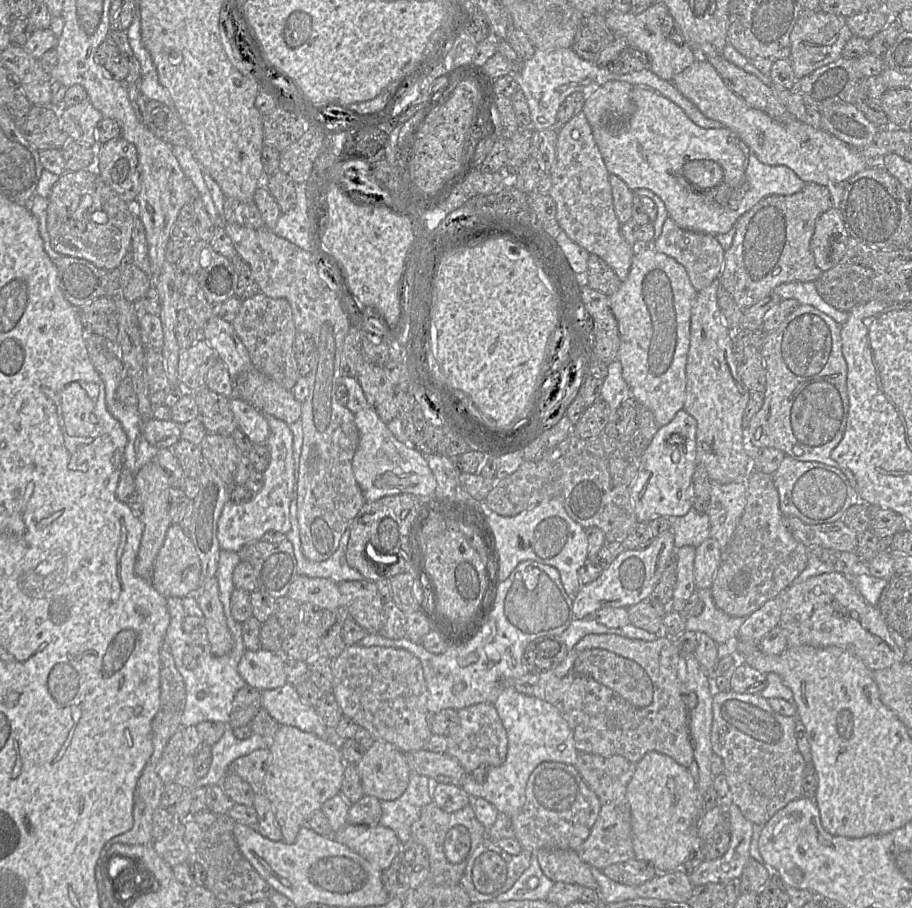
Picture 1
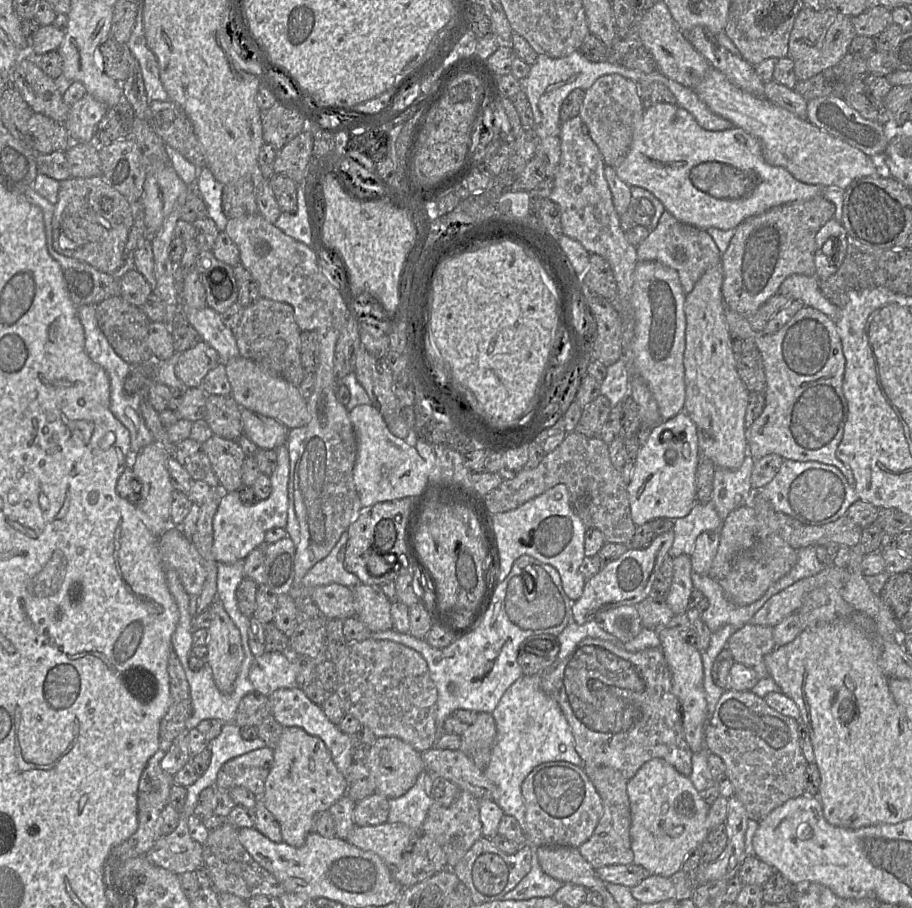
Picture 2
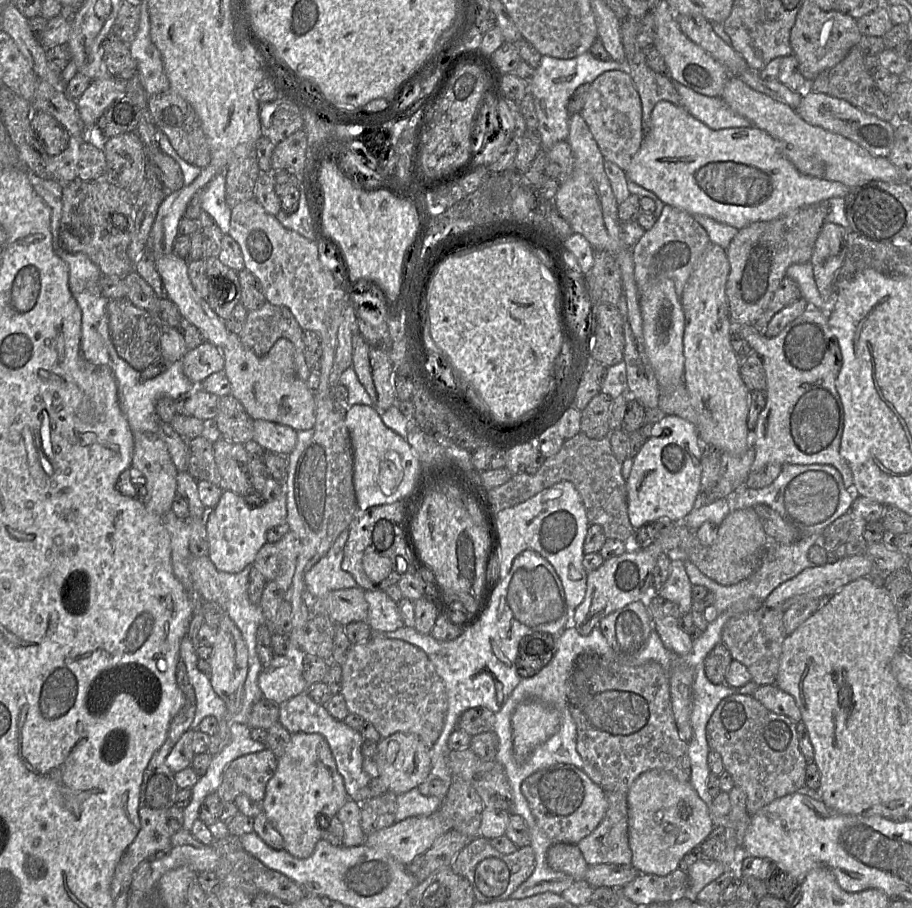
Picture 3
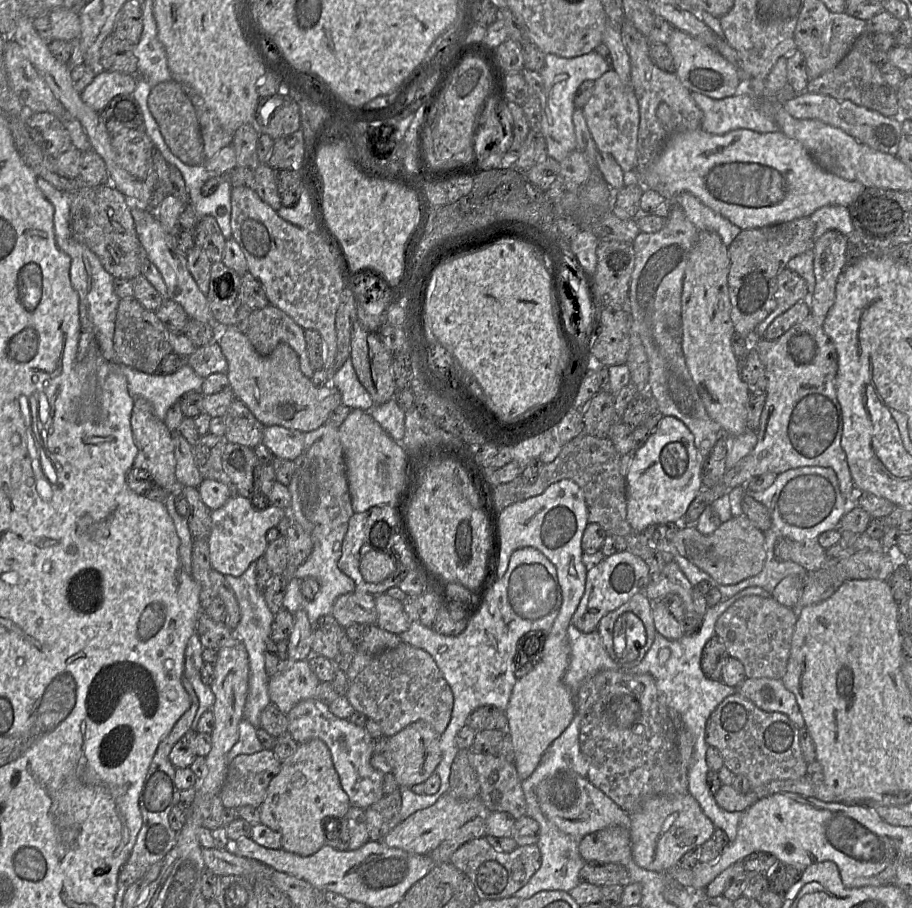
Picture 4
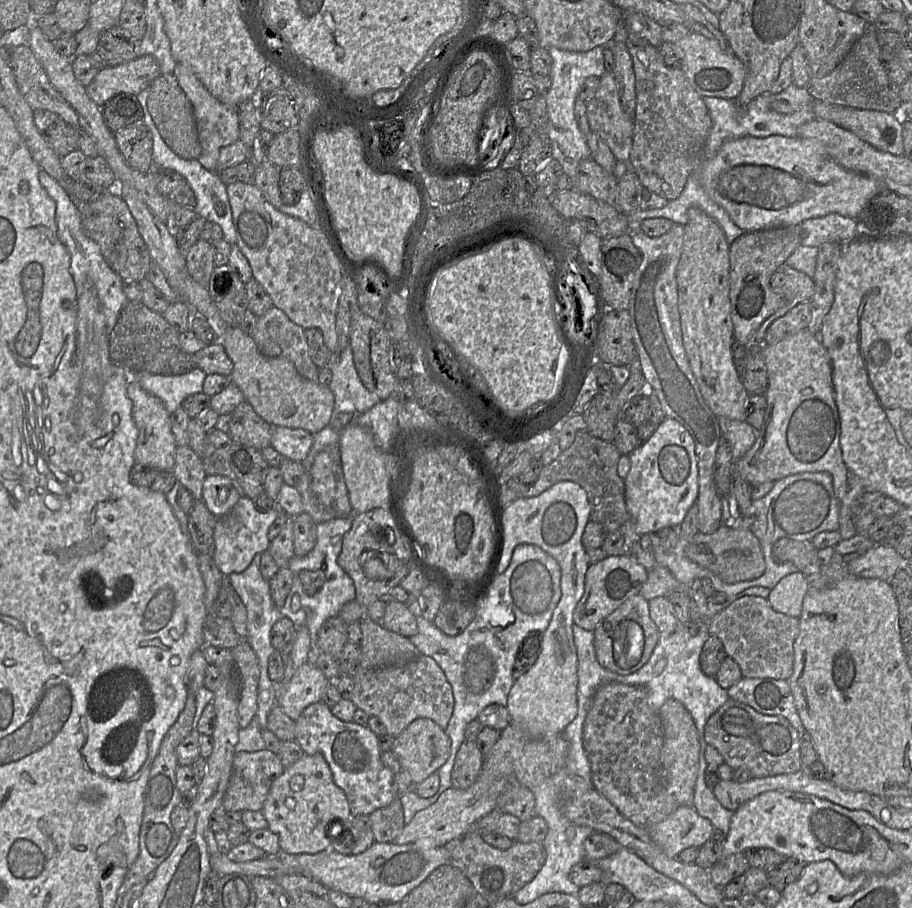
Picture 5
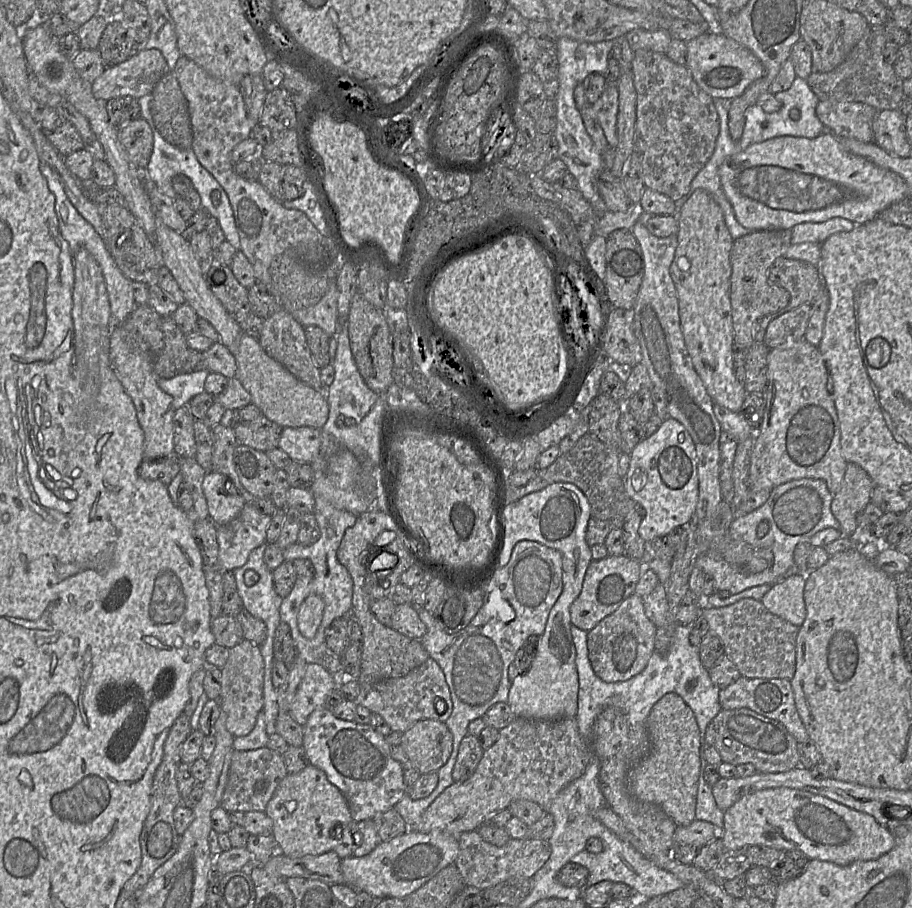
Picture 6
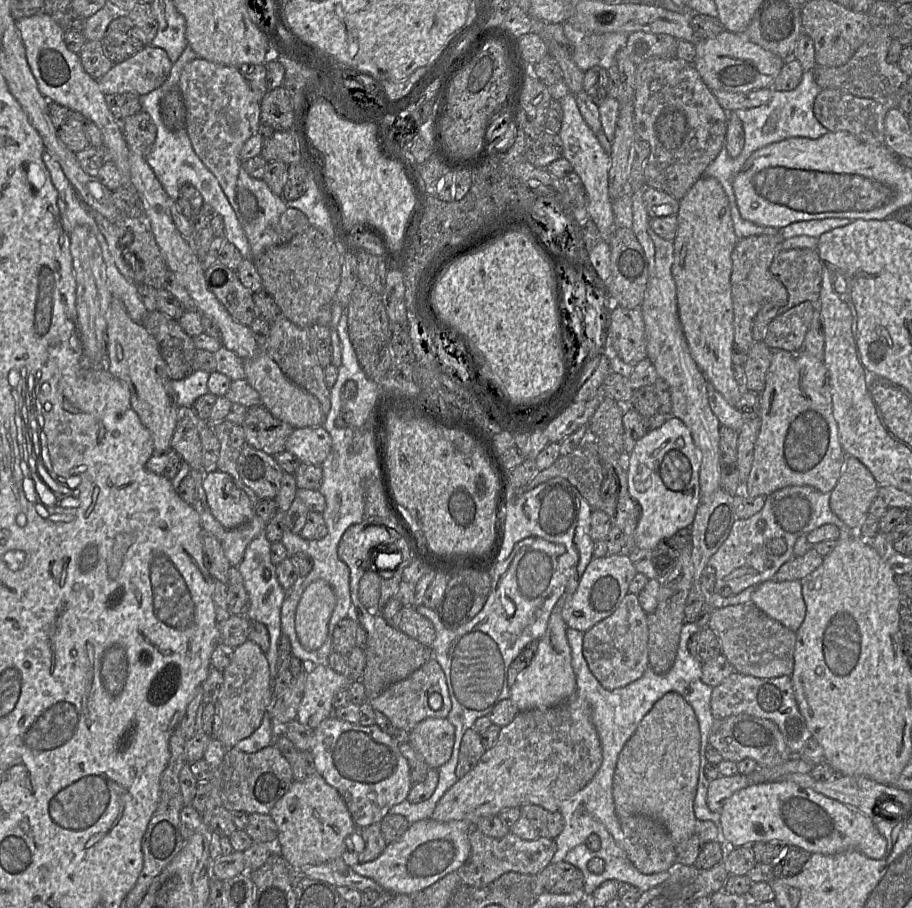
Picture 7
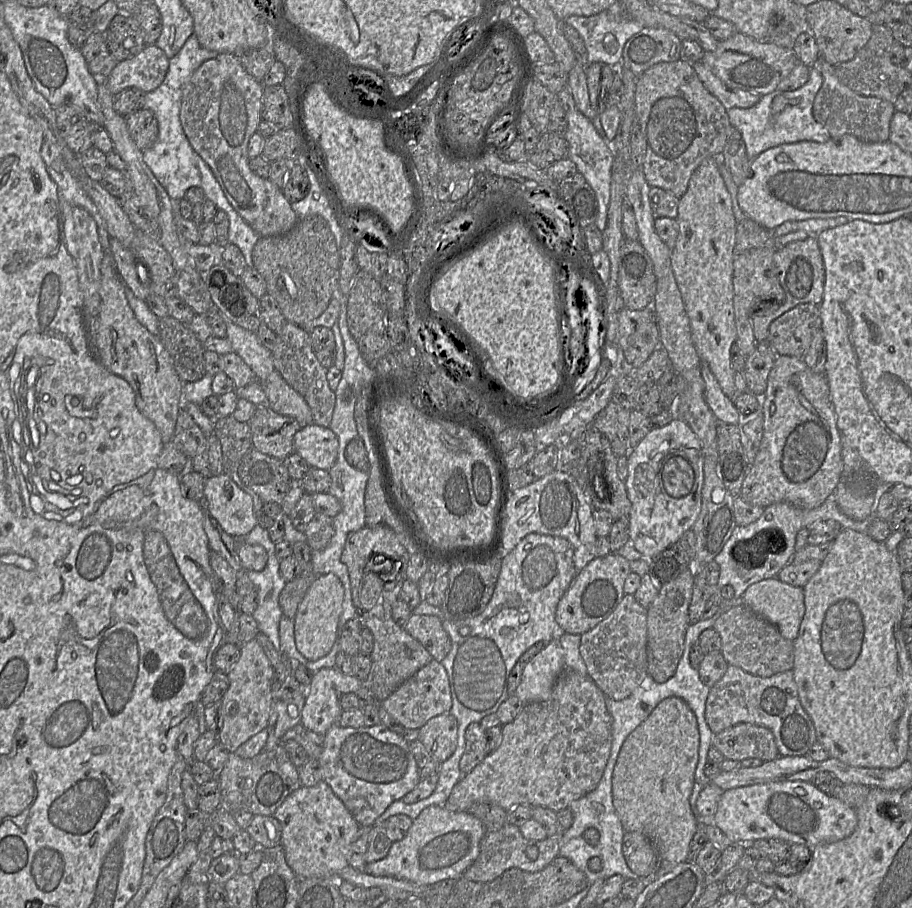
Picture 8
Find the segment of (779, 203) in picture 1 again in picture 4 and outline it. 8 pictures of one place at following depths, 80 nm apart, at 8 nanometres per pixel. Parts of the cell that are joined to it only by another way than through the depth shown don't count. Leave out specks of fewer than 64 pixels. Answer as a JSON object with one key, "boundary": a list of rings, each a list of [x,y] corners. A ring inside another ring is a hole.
{"boundary":[[[802,217],[780,224],[741,230],[731,242],[728,246],[728,291],[730,317],[735,332],[754,338],[756,326],[777,306],[774,293],[778,274],[786,268],[791,258],[813,248],[814,231],[815,224],[811,218]]]}

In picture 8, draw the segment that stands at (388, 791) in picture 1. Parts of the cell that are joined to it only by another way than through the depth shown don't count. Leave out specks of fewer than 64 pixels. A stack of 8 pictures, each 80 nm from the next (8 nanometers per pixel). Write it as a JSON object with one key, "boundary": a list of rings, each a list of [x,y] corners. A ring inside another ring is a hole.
{"boundary":[[[451,713],[431,718],[419,729],[418,741],[437,762],[446,761],[457,747],[458,722],[456,718]]]}

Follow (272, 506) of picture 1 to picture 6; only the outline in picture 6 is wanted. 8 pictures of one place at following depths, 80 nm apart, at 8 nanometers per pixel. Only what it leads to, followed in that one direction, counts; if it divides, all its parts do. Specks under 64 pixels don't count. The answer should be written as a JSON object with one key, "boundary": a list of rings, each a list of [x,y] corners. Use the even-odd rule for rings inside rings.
{"boundary":[[[247,502],[232,521],[217,526],[218,561],[223,571],[243,566],[250,552],[266,542],[266,530],[272,516],[261,514]]]}

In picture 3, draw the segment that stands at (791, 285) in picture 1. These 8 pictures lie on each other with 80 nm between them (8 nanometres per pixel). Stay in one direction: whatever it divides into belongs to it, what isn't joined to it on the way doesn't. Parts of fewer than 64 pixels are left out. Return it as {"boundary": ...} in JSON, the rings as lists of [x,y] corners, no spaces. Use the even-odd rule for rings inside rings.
{"boundary":[[[810,261],[790,265],[785,276],[797,282],[801,298],[806,300],[809,307],[818,308],[826,313],[831,311],[831,302],[824,301],[818,291]]]}

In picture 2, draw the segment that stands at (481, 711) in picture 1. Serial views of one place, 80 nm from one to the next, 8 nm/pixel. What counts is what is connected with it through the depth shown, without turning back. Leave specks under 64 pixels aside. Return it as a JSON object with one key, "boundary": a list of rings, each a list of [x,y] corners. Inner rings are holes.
{"boundary":[[[479,712],[476,721],[460,736],[460,750],[468,755],[479,748],[492,748],[496,738],[496,725],[492,714]]]}

